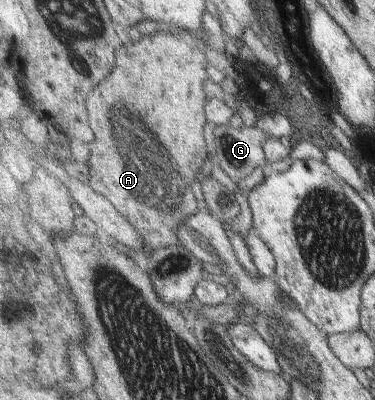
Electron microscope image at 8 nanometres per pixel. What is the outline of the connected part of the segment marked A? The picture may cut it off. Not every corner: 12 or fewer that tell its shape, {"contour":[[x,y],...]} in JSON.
{"contour":[[193,35],[119,47],[87,95],[89,185],[145,265],[202,208],[209,61]]}

